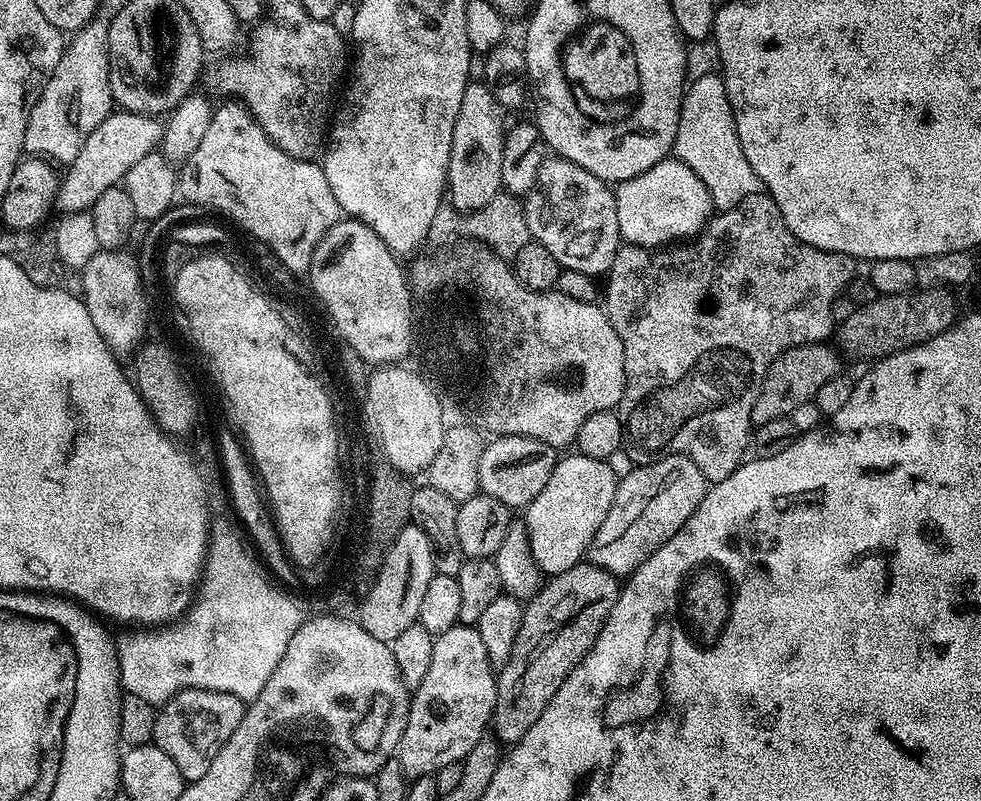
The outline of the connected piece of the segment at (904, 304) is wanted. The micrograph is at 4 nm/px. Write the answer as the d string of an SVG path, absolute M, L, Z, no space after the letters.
M921 288L915 292L906 294L890 294L889 296L877 295L874 302L853 307L852 313L844 320L844 325L839 325L838 336L844 339L844 344L856 356L872 356L879 358L889 356L895 352L901 352L907 348L918 346L922 342L930 342L938 334L942 334L947 328L952 327L961 315L962 309L956 305L955 291L946 288Z

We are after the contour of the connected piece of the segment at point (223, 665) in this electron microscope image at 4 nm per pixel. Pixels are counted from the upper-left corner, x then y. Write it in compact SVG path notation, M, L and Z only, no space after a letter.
M221 524L211 529L206 583L202 588L204 600L199 599L187 613L183 621L184 632L174 632L171 628L134 630L130 636L116 640L120 687L125 693L134 694L153 706L162 706L170 697L177 696L187 688L225 692L234 694L239 700L251 702L258 698L258 694L262 694L262 686L270 682L270 674L274 674L278 662L282 662L282 654L286 654L290 638L294 638L294 632L304 623L306 616L305 613L300 613L299 606L287 596L288 592L273 583L261 561L248 553L248 548L244 545L245 537L240 537L234 529L232 524Z

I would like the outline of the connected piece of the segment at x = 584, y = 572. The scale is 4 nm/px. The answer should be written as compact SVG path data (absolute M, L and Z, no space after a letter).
M591 562L575 564L570 570L557 572L541 583L540 591L524 604L522 630L518 630L518 638L514 642L514 650L510 650L510 658L499 669L496 677L496 709L492 712L491 731L501 745L516 744L534 722L546 710L550 698L562 686L562 682L582 662L584 655L594 646L606 618L610 618L610 610L614 610L614 602L620 597L621 581L613 572L600 568Z

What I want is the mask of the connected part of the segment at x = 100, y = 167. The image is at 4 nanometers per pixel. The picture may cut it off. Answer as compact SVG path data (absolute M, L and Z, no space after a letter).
M114 110L104 121L82 142L82 150L78 150L78 158L67 165L65 174L58 184L56 204L64 207L69 213L83 213L91 209L94 202L102 195L102 190L119 185L124 175L146 154L157 151L164 139L164 124L157 117L147 116L141 112Z

